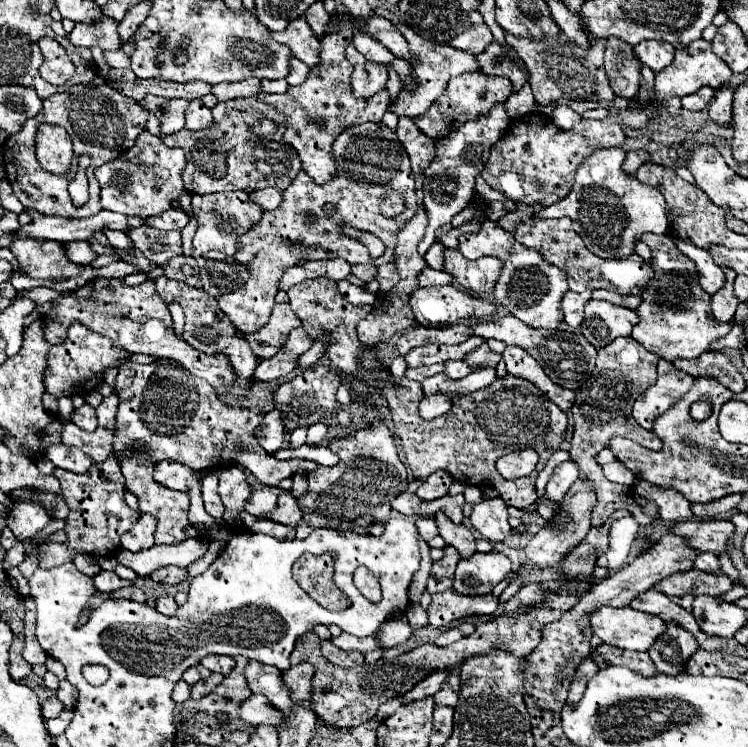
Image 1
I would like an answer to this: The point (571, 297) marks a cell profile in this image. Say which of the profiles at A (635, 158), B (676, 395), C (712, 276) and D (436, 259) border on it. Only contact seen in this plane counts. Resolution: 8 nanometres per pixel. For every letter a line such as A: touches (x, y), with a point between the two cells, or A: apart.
A: apart
B: apart
C: apart
D: apart

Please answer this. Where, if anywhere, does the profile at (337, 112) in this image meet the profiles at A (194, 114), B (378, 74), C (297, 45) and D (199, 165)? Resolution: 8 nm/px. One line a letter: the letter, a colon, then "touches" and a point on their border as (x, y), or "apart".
A: apart
B: touches (353, 92)
C: touches (318, 53)
D: touches (292, 148)

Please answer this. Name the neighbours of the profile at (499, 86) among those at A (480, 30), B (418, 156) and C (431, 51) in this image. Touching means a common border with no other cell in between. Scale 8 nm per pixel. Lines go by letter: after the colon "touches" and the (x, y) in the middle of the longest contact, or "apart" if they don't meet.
A: apart
B: touches (422, 131)
C: touches (446, 89)

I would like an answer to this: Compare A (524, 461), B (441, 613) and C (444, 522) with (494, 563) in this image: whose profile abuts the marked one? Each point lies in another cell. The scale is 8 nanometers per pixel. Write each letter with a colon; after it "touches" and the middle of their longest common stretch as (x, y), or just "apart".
A: apart
B: touches (469, 594)
C: touches (468, 556)

